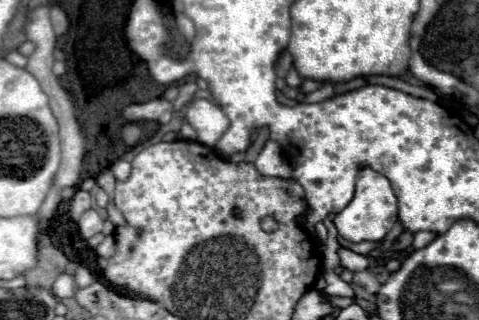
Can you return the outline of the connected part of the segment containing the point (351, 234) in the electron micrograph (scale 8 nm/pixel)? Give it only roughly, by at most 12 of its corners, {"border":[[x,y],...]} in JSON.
{"border":[[364,168],[336,214],[348,242],[378,242],[398,220],[390,182]]}

